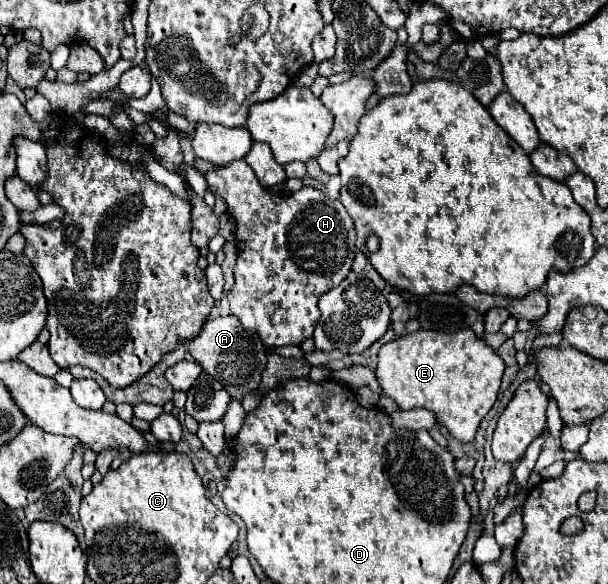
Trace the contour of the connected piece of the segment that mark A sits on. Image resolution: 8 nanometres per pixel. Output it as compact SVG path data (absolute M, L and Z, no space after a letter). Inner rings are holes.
M210 317L200 335L188 341L188 351L200 365L204 365L208 375L224 385L232 399L242 401L246 393L254 393L260 387L260 377L266 367L266 347L258 333L252 333L240 325L238 317Z

